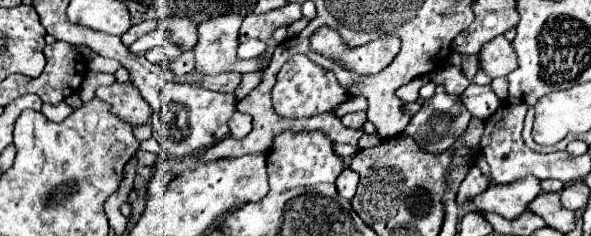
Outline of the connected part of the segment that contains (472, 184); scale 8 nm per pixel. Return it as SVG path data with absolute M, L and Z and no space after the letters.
M473 165L473 169L469 169L469 173L465 175L465 181L459 185L457 191L457 203L469 203L473 201L473 197L477 197L479 193L483 193L487 189L487 179L483 177L481 169L477 165Z

